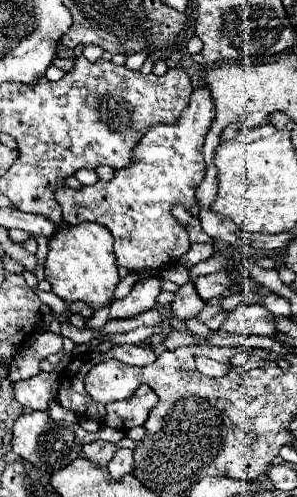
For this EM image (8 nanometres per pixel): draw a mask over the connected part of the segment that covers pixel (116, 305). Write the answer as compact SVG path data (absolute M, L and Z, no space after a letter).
M158 277L140 279L132 287L132 291L126 299L112 301L112 305L110 305L112 319L128 319L128 317L134 317L134 315L140 315L140 313L152 309L156 305L156 299L160 293L160 283L162 283L162 279L158 279Z

